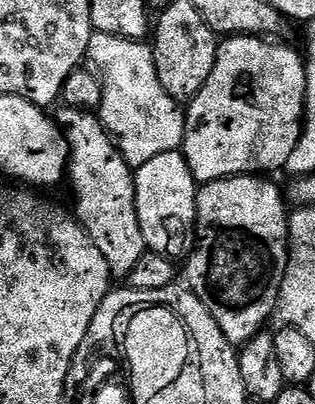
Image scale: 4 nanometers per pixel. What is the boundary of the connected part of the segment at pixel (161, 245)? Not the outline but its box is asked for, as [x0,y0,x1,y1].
[135,151,193,262]

